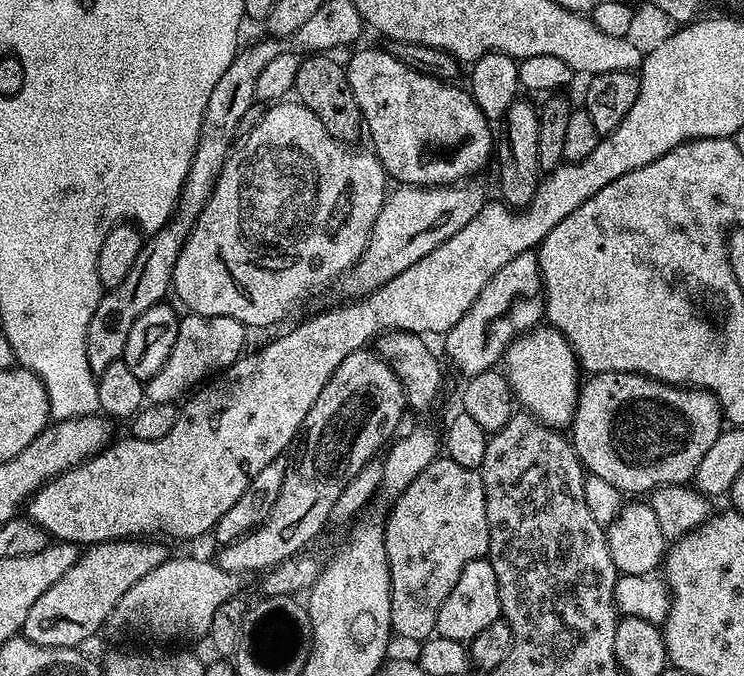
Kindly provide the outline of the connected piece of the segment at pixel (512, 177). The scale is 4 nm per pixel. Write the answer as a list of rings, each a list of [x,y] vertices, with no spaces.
[[[517,98],[506,110],[498,128],[498,139],[494,144],[494,168],[500,171],[499,199],[513,210],[523,210],[534,198],[536,187],[542,179],[538,162],[538,130],[540,113],[537,105],[524,98]]]

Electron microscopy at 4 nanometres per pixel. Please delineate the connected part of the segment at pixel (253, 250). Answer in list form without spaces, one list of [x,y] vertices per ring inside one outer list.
[[[276,102],[265,111],[262,122],[250,130],[248,136],[239,141],[238,147],[222,166],[220,177],[216,179],[214,190],[202,210],[202,214],[192,226],[192,233],[186,238],[174,266],[171,291],[188,307],[187,311],[194,316],[229,316],[242,322],[245,329],[268,328],[288,316],[288,311],[299,300],[312,296],[323,290],[327,284],[335,285],[348,269],[356,265],[356,260],[364,253],[372,233],[374,222],[384,205],[384,198],[390,188],[390,177],[380,165],[375,151],[359,152],[356,146],[336,140],[322,122],[305,104],[299,102]]]

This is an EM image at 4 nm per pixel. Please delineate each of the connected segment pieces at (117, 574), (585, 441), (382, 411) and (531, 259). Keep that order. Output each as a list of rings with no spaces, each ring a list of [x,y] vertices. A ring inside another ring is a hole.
[[[133,538],[130,540],[108,540],[105,544],[93,544],[81,551],[80,559],[34,606],[30,606],[30,614],[26,614],[26,622],[22,629],[22,635],[30,642],[34,642],[43,648],[80,648],[83,640],[88,640],[100,627],[109,623],[109,616],[115,610],[116,603],[126,594],[127,590],[134,586],[140,578],[143,578],[158,567],[159,564],[169,559],[170,552],[148,538]]]
[[[597,372],[581,383],[576,412],[572,415],[570,439],[580,463],[591,475],[610,482],[621,494],[651,493],[670,484],[687,485],[695,477],[698,462],[718,442],[722,431],[720,404],[708,392],[664,384],[637,372]]]
[[[360,352],[342,358],[330,382],[322,386],[322,394],[318,394],[318,402],[310,406],[310,414],[306,414],[304,427],[298,433],[298,443],[295,445],[296,457],[291,457],[278,502],[274,502],[270,514],[260,527],[219,549],[218,563],[222,570],[241,574],[248,574],[248,572],[260,574],[303,553],[307,549],[304,547],[323,530],[324,523],[331,518],[336,503],[344,496],[350,478],[354,478],[354,474],[358,474],[362,466],[377,459],[385,445],[397,435],[396,427],[399,426],[404,412],[406,413],[402,386],[387,364],[376,358],[360,360],[361,358]]]
[[[535,251],[523,252],[518,254],[518,258],[510,258],[510,262],[506,262],[506,266],[502,266],[502,270],[498,270],[498,274],[490,278],[490,282],[486,282],[482,294],[474,298],[474,306],[470,306],[470,310],[466,310],[466,314],[462,314],[462,318],[458,318],[456,325],[443,337],[443,355],[446,360],[448,355],[449,362],[461,372],[461,377],[482,374],[495,369],[501,363],[502,357],[517,336],[531,331],[544,319],[544,282],[540,279],[540,261]]]

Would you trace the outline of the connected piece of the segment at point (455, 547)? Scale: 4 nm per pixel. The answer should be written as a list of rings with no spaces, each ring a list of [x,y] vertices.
[[[438,458],[410,482],[405,492],[395,497],[392,509],[388,512],[388,520],[383,521],[384,541],[386,542],[386,558],[392,583],[392,601],[390,602],[390,618],[392,631],[404,640],[423,642],[436,631],[436,619],[442,602],[446,602],[446,594],[454,590],[454,582],[458,582],[458,574],[475,560],[483,560],[488,554],[488,523],[486,522],[486,496],[482,486],[482,478],[475,468],[458,466],[458,462],[447,458]]]

